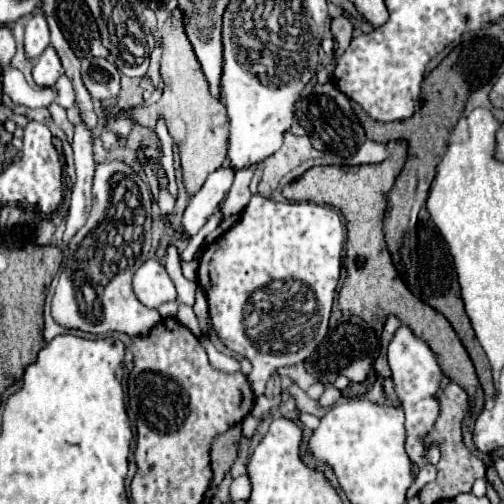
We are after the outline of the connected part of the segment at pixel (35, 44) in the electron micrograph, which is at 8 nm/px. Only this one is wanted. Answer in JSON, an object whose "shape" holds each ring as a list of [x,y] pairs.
{"shape":[[[34,13],[26,25],[26,37],[24,37],[24,53],[28,59],[36,59],[46,47],[50,45],[50,31],[48,23],[40,13]]]}

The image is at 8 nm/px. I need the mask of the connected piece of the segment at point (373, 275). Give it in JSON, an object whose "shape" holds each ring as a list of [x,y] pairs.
{"shape":[[[402,141],[402,145],[388,147],[388,149],[392,149],[392,159],[382,161],[380,165],[358,165],[352,169],[344,169],[344,167],[336,167],[336,165],[312,167],[300,179],[286,185],[282,193],[290,201],[310,201],[310,203],[318,203],[318,205],[330,205],[330,207],[338,209],[346,219],[348,241],[346,241],[344,265],[346,265],[348,275],[346,275],[346,281],[337,295],[338,305],[344,319],[349,319],[352,315],[362,317],[364,321],[368,321],[368,325],[372,325],[376,336],[380,337],[388,315],[396,315],[402,321],[402,325],[410,327],[416,337],[420,337],[428,343],[428,347],[438,357],[440,369],[446,373],[446,377],[450,377],[454,383],[458,383],[468,393],[468,397],[472,399],[472,405],[482,407],[482,403],[484,403],[482,387],[478,383],[474,365],[472,365],[466,349],[462,347],[456,331],[452,329],[452,325],[448,323],[448,319],[442,313],[438,313],[430,305],[422,303],[408,291],[408,287],[400,281],[400,277],[392,265],[390,253],[386,249],[384,233],[382,233],[382,219],[384,219],[384,211],[386,211],[386,193],[392,189],[404,161],[406,161],[406,141]]]}

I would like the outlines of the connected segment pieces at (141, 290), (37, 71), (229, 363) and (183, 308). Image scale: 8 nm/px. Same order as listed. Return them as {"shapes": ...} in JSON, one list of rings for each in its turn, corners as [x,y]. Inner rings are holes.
{"shapes":[[[[148,259],[136,269],[132,277],[132,287],[136,297],[152,309],[158,309],[162,303],[176,299],[176,287],[164,265],[156,259]]],[[[48,47],[36,61],[34,69],[32,69],[32,79],[38,87],[52,87],[58,77],[64,75],[64,67],[58,59],[58,53],[54,51],[54,47]]],[[[202,337],[202,345],[204,345],[204,349],[208,351],[208,357],[210,357],[210,363],[212,363],[214,369],[224,371],[224,373],[236,373],[236,371],[240,371],[240,361],[234,359],[234,357],[228,357],[228,355],[224,355],[224,353],[220,353],[220,351],[212,345],[212,341],[210,341],[208,337]]],[[[180,305],[178,313],[176,313],[176,319],[178,319],[182,325],[186,325],[186,327],[196,335],[196,337],[200,337],[200,335],[202,335],[200,325],[198,325],[198,319],[196,319],[194,311],[192,311],[188,305]]]]}

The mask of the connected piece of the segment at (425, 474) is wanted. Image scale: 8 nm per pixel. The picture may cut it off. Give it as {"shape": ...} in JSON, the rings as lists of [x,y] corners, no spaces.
{"shape":[[[432,464],[426,465],[422,470],[419,471],[413,484],[410,486],[406,493],[406,499],[412,499],[418,491],[424,487],[427,483],[434,481],[437,476],[436,467]]]}

